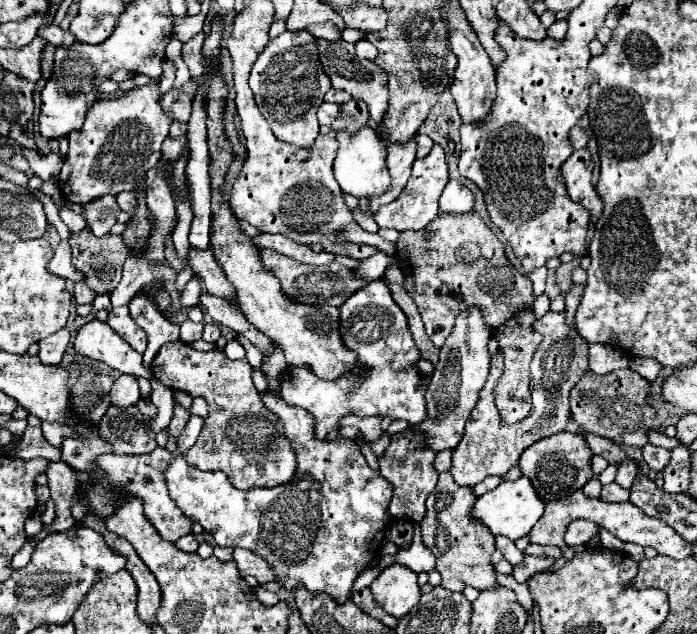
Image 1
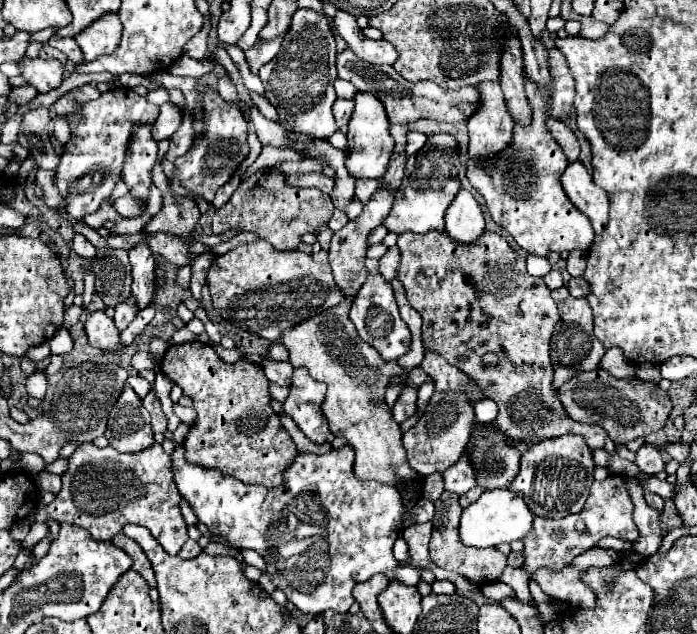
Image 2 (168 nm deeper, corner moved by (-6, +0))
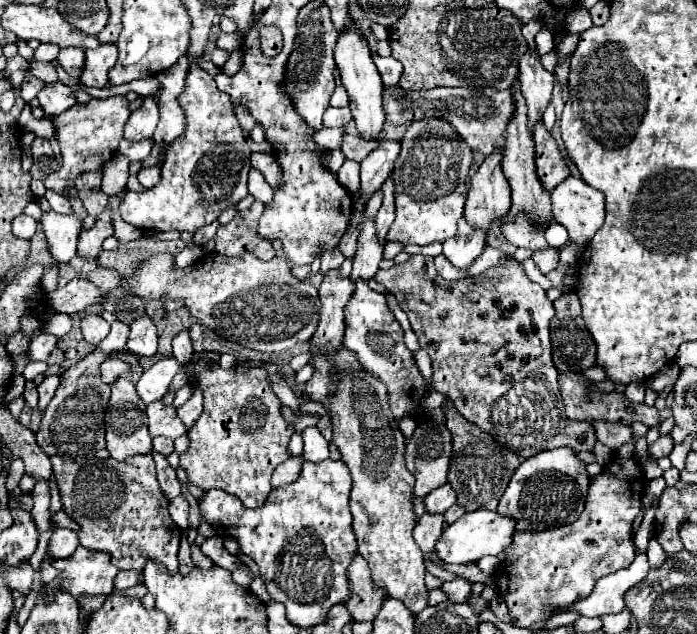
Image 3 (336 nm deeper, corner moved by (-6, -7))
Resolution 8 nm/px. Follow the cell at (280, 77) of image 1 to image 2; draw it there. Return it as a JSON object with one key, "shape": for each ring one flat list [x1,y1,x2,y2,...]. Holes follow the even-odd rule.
{"shape":[[297,9,281,43,281,51,259,69,267,101,275,105,283,125,291,125,297,133,307,133,319,139,327,139,337,131,337,123,331,115,331,105,337,99,333,89,337,79,335,57,331,19,313,9]]}

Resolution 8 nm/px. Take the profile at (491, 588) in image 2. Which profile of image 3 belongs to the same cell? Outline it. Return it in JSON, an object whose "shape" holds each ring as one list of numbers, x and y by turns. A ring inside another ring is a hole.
{"shape":[[637,554,635,560,627,568,621,568,613,574,607,574,607,576,599,578,593,592,587,598,577,600,577,602,565,606,563,610,557,610,555,614,577,612,577,614,587,616,587,618,595,618,595,616,601,616,601,614,617,614,625,608,623,594,631,586,639,584,647,576,647,572,649,572,647,556]]}

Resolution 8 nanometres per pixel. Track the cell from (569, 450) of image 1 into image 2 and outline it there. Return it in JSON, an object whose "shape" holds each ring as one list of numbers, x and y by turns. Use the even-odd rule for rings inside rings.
{"shape":[[565,435,555,439,545,439,521,455,521,469,517,479,509,485,509,491,521,493,527,507,537,517,563,519,567,515,579,513,587,501,589,487,593,483,593,457,581,435]]}

